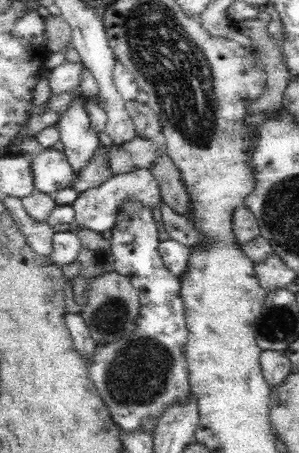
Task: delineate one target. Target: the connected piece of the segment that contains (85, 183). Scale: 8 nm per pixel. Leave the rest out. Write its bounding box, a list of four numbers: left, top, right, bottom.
[69,144,115,194]

